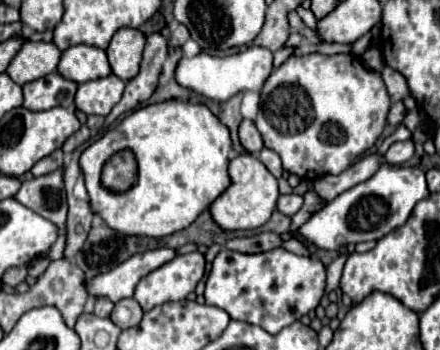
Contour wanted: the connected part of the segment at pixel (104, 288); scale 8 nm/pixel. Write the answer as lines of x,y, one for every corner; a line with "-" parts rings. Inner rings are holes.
157,248
143,254
135,254
133,258
115,266
113,270
87,278
85,290
93,298
103,296
103,298
109,298
111,302
119,302
121,298
131,298
137,288
137,282
145,274
169,262
173,256
175,256
175,250
169,250
169,248

